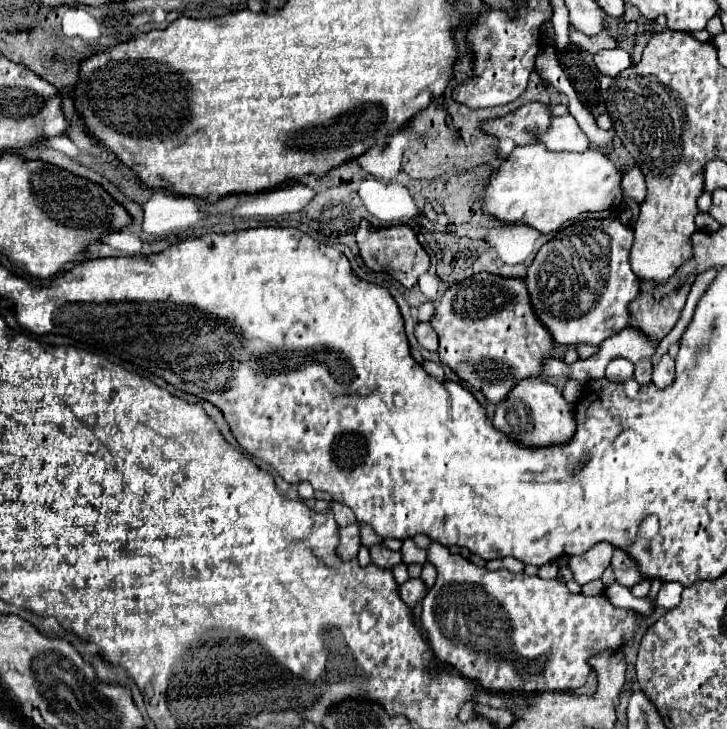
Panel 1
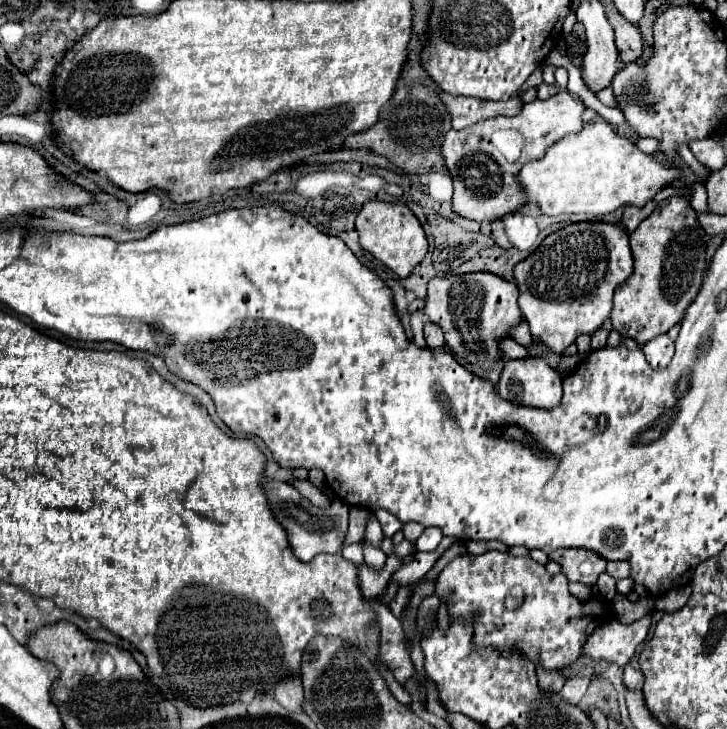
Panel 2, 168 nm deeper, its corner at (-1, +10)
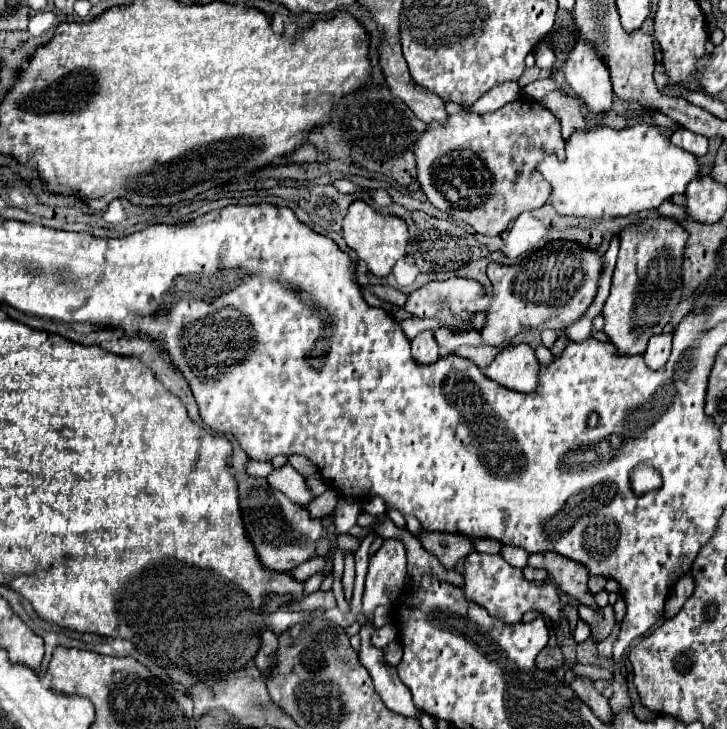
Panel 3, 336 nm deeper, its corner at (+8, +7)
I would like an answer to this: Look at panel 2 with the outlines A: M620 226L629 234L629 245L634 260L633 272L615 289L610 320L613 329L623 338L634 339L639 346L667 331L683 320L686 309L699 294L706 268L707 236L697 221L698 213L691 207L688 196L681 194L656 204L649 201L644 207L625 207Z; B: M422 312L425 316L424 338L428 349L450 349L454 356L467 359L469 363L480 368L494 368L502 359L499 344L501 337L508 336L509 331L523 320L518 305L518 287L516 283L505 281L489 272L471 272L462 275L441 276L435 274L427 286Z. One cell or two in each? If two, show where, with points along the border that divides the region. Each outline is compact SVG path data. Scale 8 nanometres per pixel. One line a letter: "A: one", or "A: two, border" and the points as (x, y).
A: two, border (656, 204), (652, 211), (629, 234)
B: two, border (425, 321), (434, 322), (442, 330), (446, 346)

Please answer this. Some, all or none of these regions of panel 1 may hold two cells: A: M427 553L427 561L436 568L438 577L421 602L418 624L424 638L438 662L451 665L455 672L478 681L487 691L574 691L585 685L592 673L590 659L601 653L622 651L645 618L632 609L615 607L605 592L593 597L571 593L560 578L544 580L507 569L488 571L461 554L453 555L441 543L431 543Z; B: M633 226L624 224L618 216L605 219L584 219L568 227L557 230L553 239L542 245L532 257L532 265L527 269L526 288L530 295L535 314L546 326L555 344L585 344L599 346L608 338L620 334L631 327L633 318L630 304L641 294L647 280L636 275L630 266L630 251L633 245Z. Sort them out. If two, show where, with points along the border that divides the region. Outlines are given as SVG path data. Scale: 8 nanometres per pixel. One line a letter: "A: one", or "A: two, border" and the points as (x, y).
A: one
B: one

